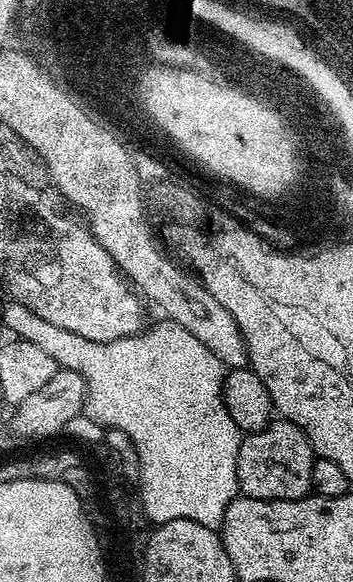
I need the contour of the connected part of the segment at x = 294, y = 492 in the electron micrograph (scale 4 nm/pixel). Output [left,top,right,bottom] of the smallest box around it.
[238,419,316,501]

